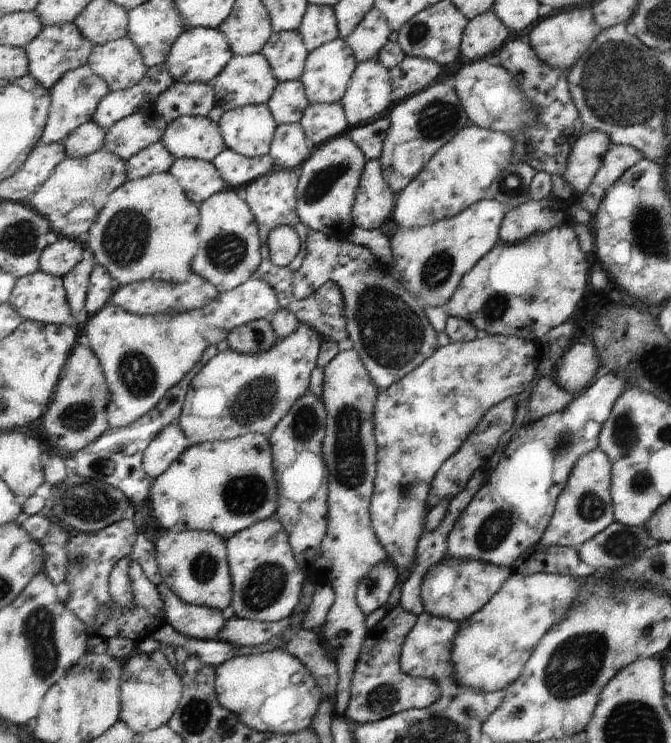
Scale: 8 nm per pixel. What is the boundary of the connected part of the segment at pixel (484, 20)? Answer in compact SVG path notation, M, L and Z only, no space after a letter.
M493 11L472 18L462 34L460 53L463 60L470 62L477 59L491 59L496 51L504 47L504 42L508 42L510 32Z

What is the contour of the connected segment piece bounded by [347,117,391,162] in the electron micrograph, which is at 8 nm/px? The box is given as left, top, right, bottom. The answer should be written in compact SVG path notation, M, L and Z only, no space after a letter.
M380 118L375 122L364 123L347 131L348 138L360 148L366 161L380 159L384 142L390 130L390 118Z

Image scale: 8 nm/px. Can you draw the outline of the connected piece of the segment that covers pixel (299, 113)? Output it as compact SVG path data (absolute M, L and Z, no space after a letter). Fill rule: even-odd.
M296 80L279 82L266 106L278 126L301 123L309 104L304 84Z

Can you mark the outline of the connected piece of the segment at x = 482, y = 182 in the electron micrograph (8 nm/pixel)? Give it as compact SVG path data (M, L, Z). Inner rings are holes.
M469 124L430 158L417 176L396 196L391 219L400 229L422 228L453 218L484 199L494 178L514 163L514 142L507 133Z

